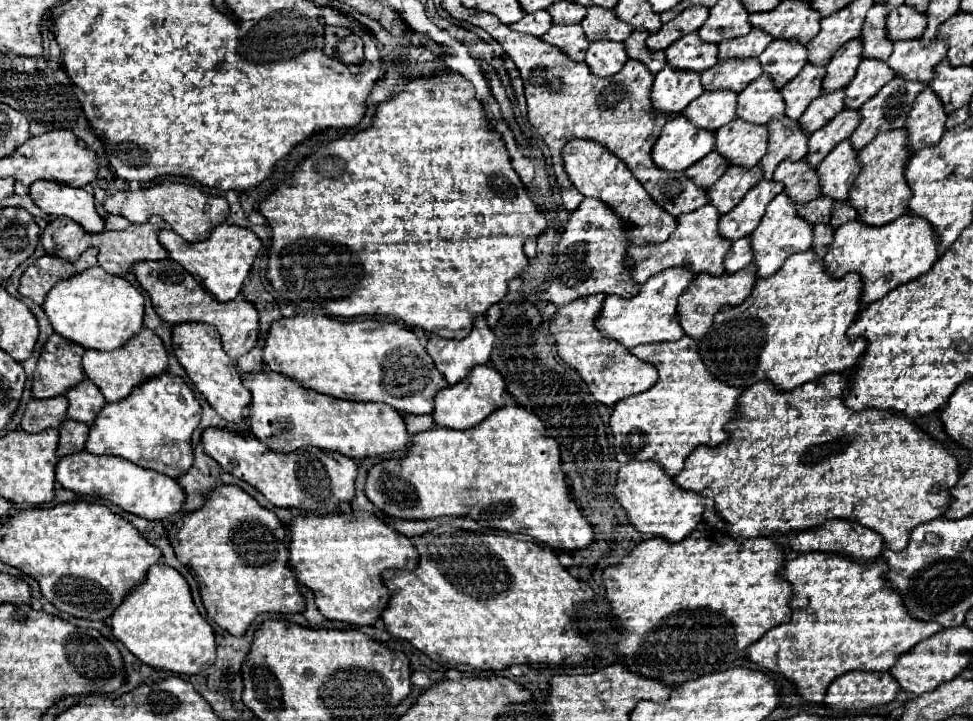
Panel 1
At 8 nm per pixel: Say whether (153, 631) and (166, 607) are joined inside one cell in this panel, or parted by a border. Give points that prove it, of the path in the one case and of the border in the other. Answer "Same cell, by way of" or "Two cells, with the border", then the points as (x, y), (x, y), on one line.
Same cell, by way of (163, 618)

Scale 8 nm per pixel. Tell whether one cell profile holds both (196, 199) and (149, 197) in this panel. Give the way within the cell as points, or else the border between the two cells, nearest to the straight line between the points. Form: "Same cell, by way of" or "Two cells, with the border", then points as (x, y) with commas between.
Same cell, by way of (173, 190)

